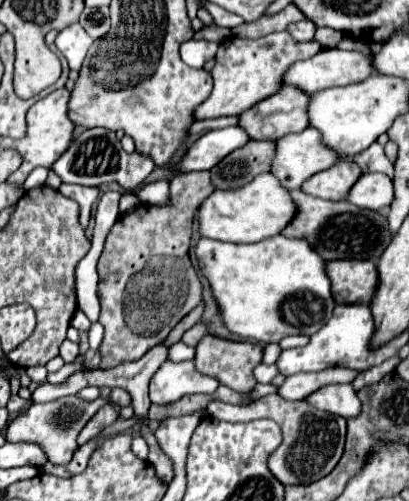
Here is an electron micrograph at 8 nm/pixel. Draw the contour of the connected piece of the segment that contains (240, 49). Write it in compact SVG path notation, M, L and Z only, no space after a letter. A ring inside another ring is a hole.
M270 33L260 39L240 39L240 37L228 37L220 43L216 53L216 65L212 69L214 89L210 97L200 103L200 107L194 111L196 119L212 119L212 117L224 117L224 115L242 115L242 111L254 107L254 103L260 103L268 95L274 95L282 87L282 75L286 73L286 67L290 63L310 59L310 55L318 55L324 47L312 39L306 43L298 43L282 33Z

